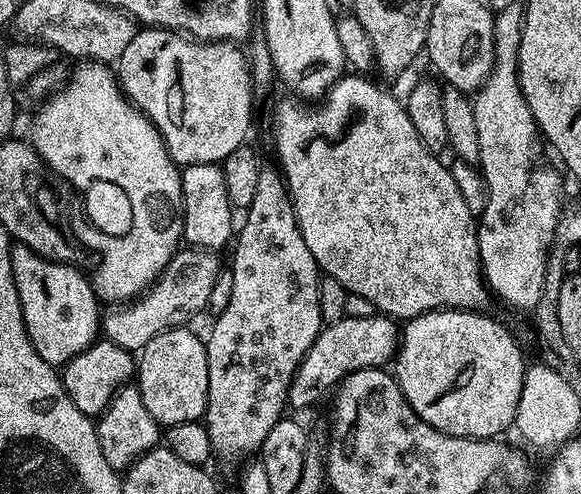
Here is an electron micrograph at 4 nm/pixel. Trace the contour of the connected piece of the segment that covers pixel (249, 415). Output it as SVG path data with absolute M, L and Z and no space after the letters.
M263 168L260 172L256 196L245 211L243 218L246 219L242 226L240 222L233 243L232 300L228 300L228 308L213 319L214 327L204 338L208 356L208 404L204 425L214 445L214 454L222 458L245 459L261 451L264 436L272 432L272 424L284 417L282 409L288 406L292 376L324 325L320 316L318 265L312 252L308 252L308 244L304 244L304 236L300 236L298 221L290 209L286 183L271 170Z

